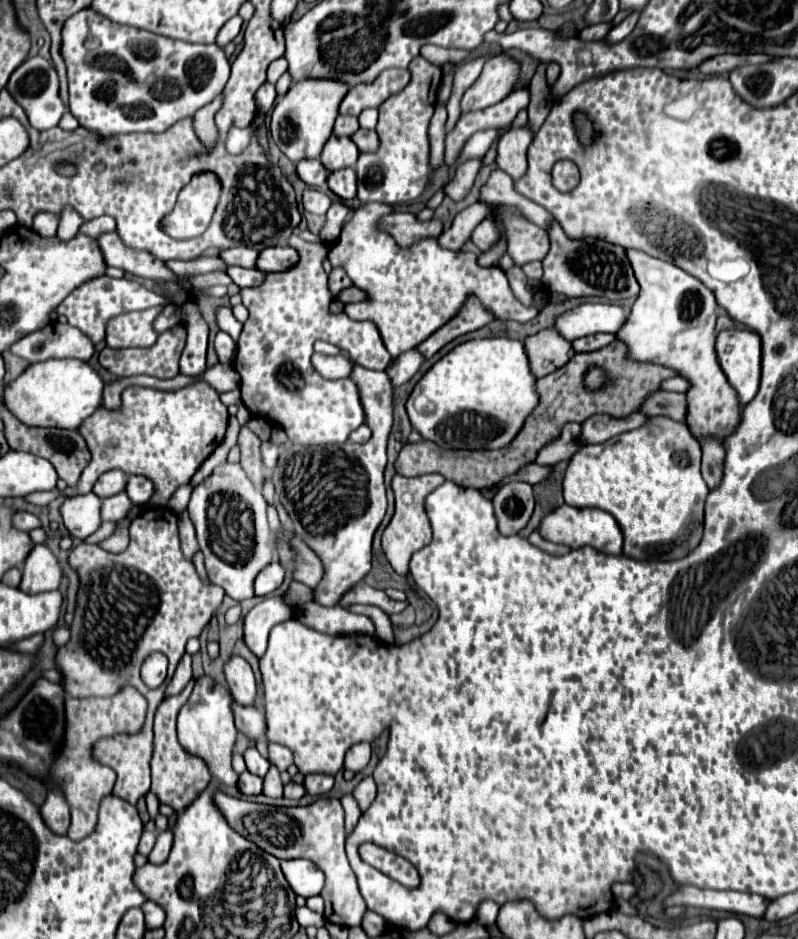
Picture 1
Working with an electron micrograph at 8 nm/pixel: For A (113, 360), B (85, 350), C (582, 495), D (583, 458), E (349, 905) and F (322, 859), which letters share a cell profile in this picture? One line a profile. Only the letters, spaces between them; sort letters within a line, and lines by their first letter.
A
B
C D
E F

